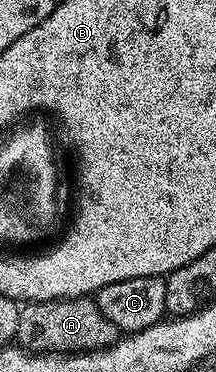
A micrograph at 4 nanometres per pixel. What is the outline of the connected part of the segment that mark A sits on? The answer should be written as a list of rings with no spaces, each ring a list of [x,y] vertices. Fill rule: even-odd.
[[[93,298],[53,299],[39,303],[23,302],[20,307],[20,325],[17,342],[25,350],[35,353],[81,353],[102,351],[118,342],[120,332],[100,311]]]

